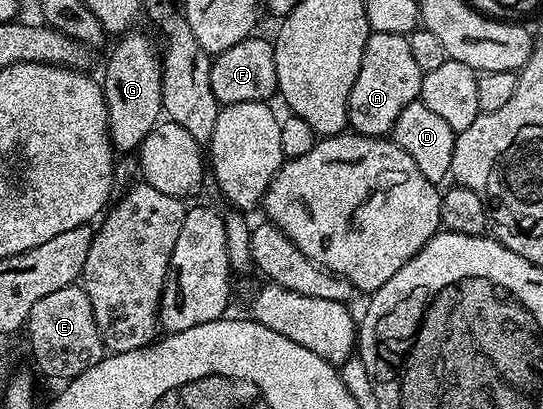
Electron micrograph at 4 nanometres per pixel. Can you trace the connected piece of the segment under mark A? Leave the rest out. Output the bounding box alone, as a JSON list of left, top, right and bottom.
[348,32,423,137]

